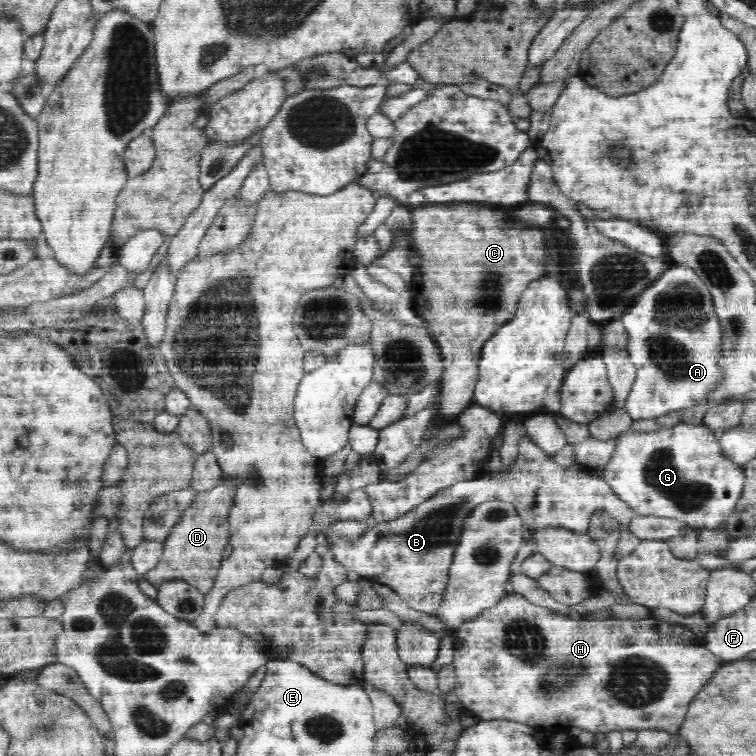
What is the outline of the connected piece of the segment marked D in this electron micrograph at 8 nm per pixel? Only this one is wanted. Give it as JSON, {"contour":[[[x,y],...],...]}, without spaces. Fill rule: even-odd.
{"contour":[[[232,472],[224,474],[214,488],[197,493],[194,503],[184,510],[179,523],[175,524],[163,542],[163,553],[158,564],[142,574],[142,582],[153,586],[168,580],[182,579],[198,588],[200,592],[208,592],[215,584],[224,558],[222,552],[232,536],[229,518],[236,502],[238,486],[240,486],[238,473]]]}

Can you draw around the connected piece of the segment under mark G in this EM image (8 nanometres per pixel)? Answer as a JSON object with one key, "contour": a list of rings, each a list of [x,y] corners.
{"contour":[[[685,421],[663,428],[655,433],[626,433],[620,438],[620,448],[606,464],[607,482],[612,490],[626,502],[638,516],[660,516],[683,520],[690,526],[717,528],[735,512],[747,483],[744,466],[732,461],[720,445],[719,432],[708,425],[688,425]]]}

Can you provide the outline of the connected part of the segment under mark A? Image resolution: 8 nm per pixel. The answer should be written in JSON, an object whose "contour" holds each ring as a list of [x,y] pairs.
{"contour":[[[672,266],[653,280],[637,297],[634,306],[620,318],[628,331],[629,356],[636,365],[637,377],[624,409],[635,421],[659,419],[671,412],[688,413],[696,404],[709,404],[717,395],[714,390],[727,379],[726,352],[723,352],[724,331],[715,311],[710,289],[689,266]]]}

